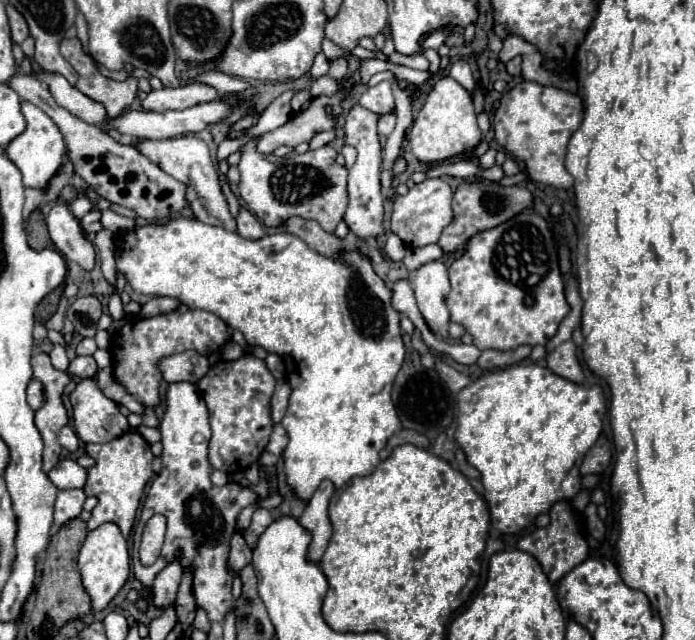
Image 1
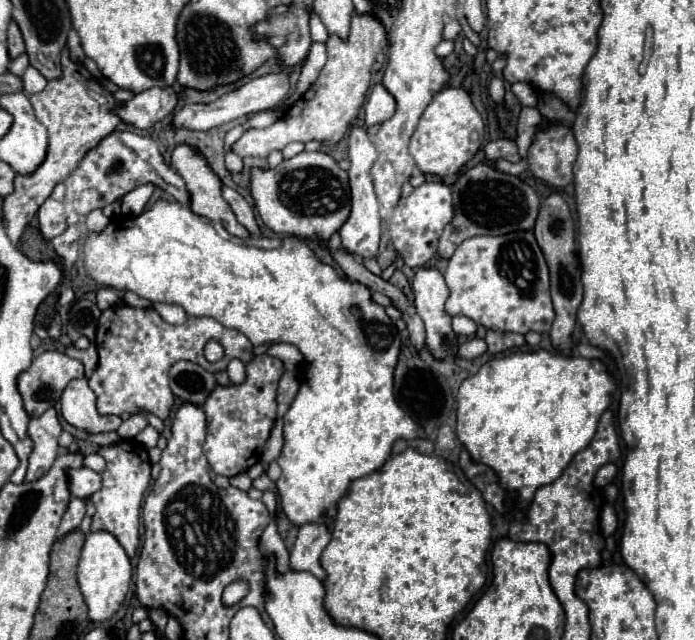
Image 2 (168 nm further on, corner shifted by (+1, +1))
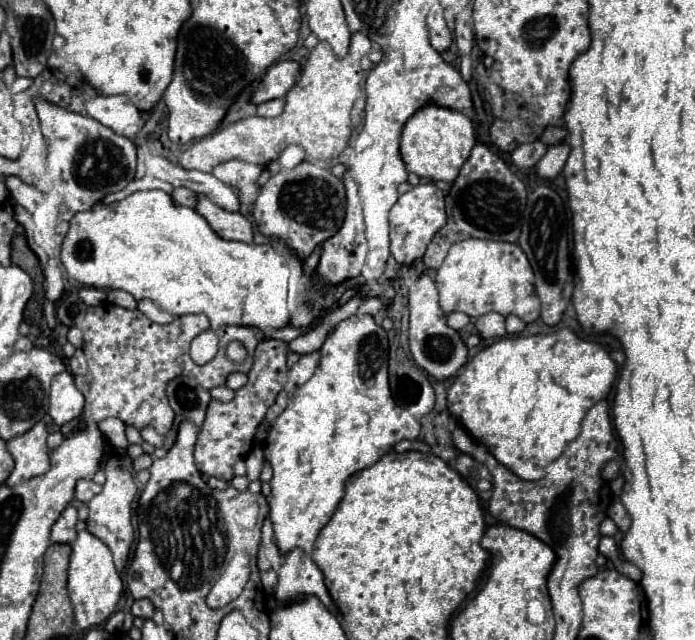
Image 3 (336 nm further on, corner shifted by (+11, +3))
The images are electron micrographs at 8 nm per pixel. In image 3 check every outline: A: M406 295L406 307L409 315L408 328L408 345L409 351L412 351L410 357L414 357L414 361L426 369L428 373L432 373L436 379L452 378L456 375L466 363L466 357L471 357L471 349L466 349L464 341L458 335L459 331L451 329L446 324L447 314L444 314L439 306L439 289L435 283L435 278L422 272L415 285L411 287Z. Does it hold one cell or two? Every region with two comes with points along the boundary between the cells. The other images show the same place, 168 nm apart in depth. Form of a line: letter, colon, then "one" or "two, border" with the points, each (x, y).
A: one

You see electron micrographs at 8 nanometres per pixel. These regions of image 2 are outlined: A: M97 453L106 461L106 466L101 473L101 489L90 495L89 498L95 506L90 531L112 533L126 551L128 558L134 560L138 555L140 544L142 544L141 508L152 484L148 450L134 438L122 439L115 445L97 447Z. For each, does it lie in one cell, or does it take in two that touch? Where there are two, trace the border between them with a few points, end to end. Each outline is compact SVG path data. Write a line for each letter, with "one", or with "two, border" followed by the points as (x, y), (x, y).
A: one

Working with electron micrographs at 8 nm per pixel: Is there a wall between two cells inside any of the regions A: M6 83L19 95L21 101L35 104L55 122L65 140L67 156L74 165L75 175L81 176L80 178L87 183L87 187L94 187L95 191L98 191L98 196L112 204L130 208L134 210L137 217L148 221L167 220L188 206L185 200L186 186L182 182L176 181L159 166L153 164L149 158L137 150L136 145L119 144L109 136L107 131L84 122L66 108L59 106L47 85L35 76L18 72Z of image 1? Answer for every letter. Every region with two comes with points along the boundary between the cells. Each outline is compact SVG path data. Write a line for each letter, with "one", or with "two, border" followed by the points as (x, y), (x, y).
A: one

